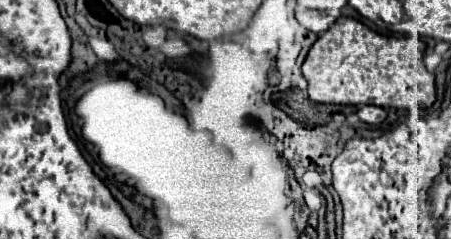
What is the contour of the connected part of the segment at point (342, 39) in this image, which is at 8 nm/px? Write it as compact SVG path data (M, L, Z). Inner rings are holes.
M339 17L333 27L315 41L303 63L303 75L309 83L309 97L315 103L361 103L385 109L431 107L435 103L435 79L423 65L421 39L381 35L351 17Z

